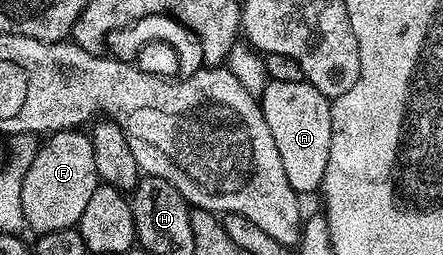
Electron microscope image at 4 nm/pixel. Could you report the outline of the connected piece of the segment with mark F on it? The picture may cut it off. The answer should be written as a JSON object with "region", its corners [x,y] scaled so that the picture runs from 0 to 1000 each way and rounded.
{"region":[[[181,506],[117,514],[86,569],[79,627],[47,710],[47,796],[59,890],[77,922],[172,890],[205,784],[223,702],[214,675],[208,537]]]}

